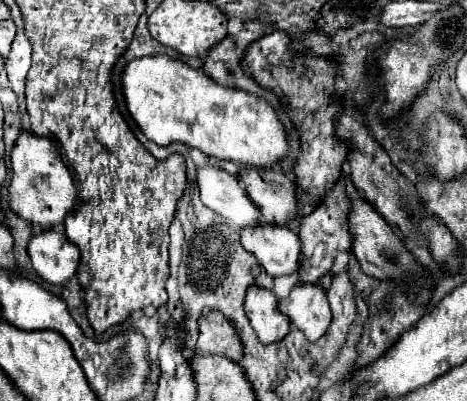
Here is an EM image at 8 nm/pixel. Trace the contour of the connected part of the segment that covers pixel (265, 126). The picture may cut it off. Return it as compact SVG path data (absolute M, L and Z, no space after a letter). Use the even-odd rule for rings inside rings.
M151 55L131 61L123 71L123 95L131 117L137 121L141 131L157 145L185 143L201 149L205 155L215 159L233 161L247 169L273 169L289 151L289 135L285 125L279 121L275 107L263 97L251 95L241 89L231 89L215 83L203 69L193 69L185 61L171 59L167 55Z

